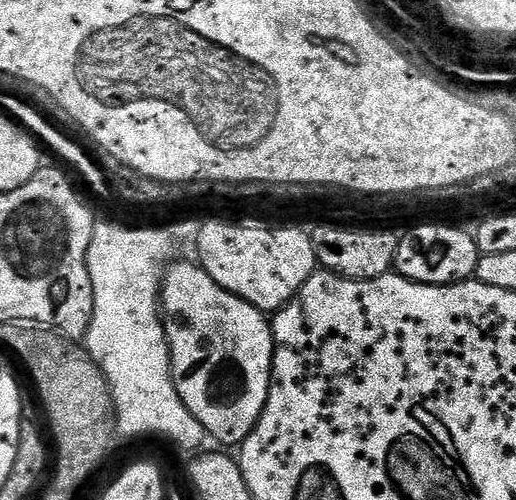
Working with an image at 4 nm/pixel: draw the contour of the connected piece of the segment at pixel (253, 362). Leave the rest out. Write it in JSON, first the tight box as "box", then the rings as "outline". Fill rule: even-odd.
{"box":[161,262,275,445],"outline":[[[172,262],[161,288],[161,318],[171,351],[171,376],[185,409],[219,443],[241,445],[263,415],[271,388],[275,336],[268,316],[229,293],[198,262]]]}

